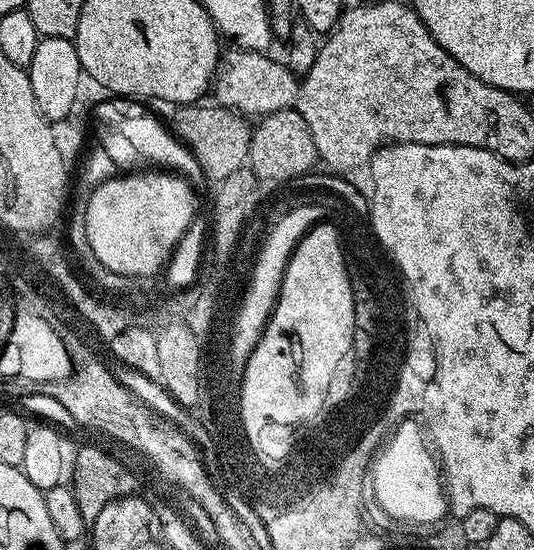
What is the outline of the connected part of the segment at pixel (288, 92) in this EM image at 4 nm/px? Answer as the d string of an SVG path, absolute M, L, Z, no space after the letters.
M232 49L222 55L220 67L213 80L213 95L216 103L245 116L255 118L275 111L300 109L304 87L300 79L290 71L286 63L277 62L264 51Z

